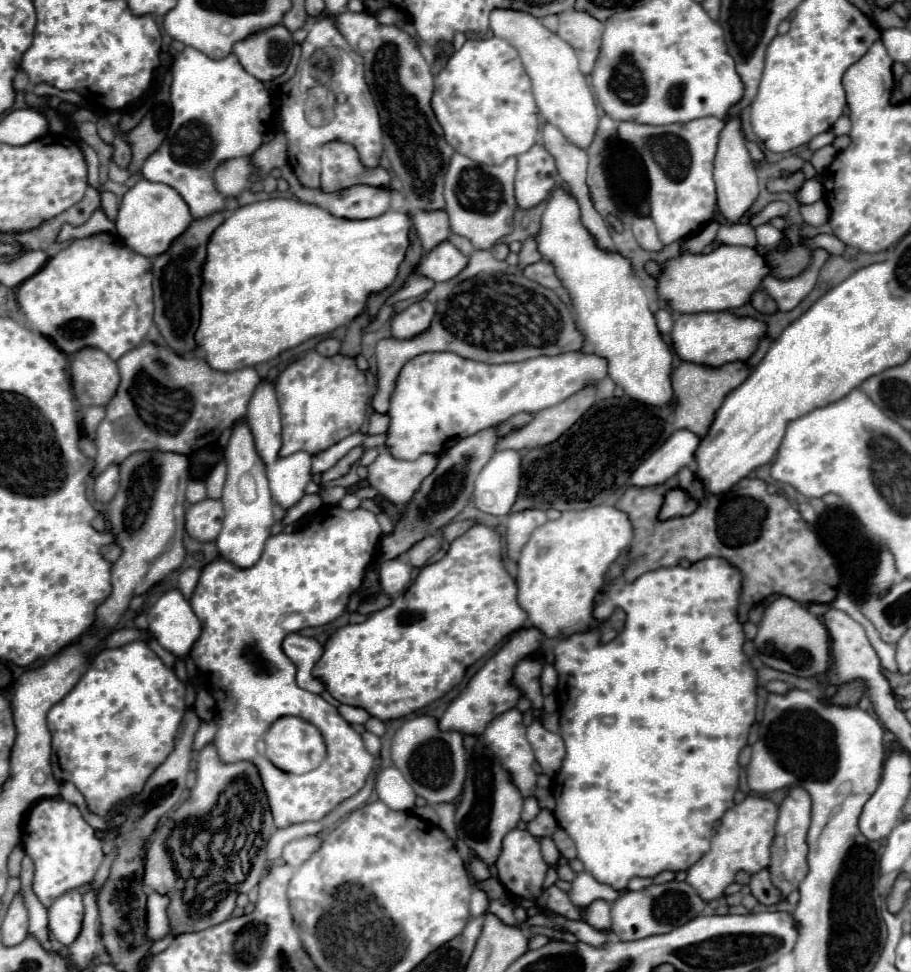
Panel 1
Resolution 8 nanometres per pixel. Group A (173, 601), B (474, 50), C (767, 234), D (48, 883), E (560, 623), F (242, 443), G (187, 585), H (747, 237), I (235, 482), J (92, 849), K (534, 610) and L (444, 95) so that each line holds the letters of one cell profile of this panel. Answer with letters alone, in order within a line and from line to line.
A
B L
C
D J
E K
F I
G
H

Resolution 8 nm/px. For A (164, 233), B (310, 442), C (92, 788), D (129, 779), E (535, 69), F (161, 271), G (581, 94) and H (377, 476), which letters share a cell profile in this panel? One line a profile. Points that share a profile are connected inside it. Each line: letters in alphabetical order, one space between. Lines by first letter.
A
B
C D
E G
F
H

